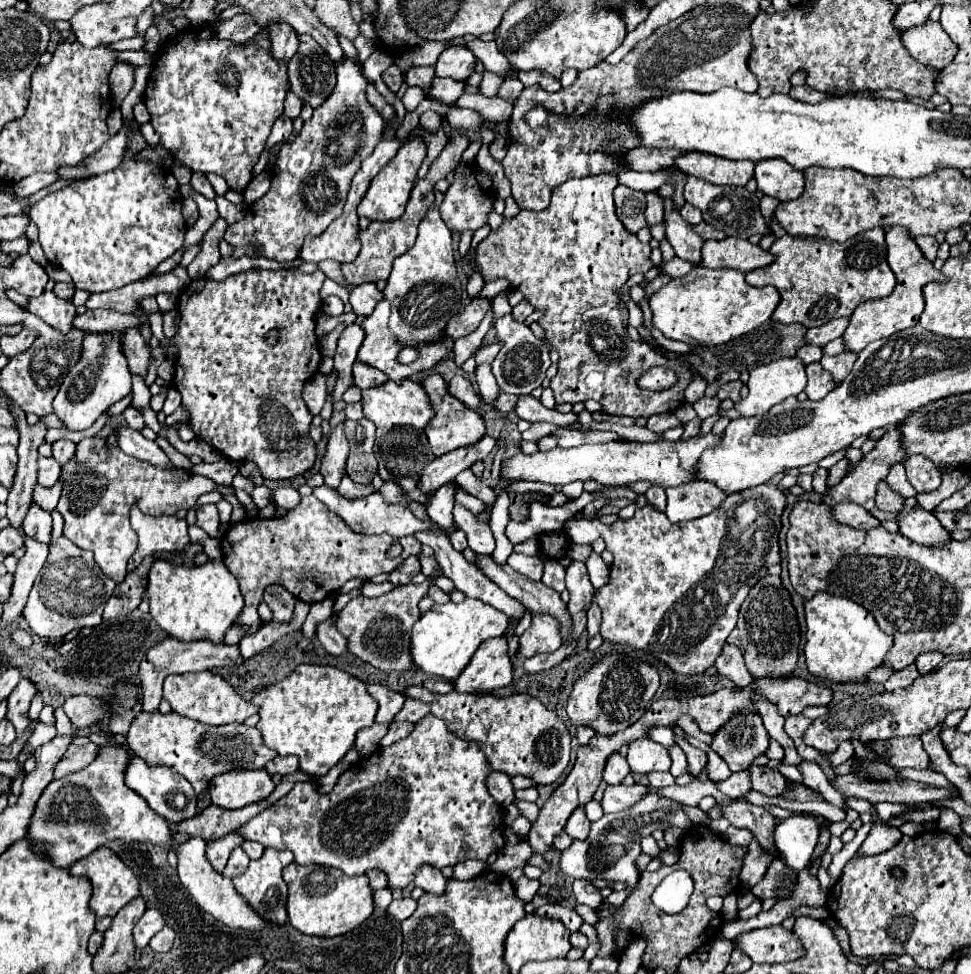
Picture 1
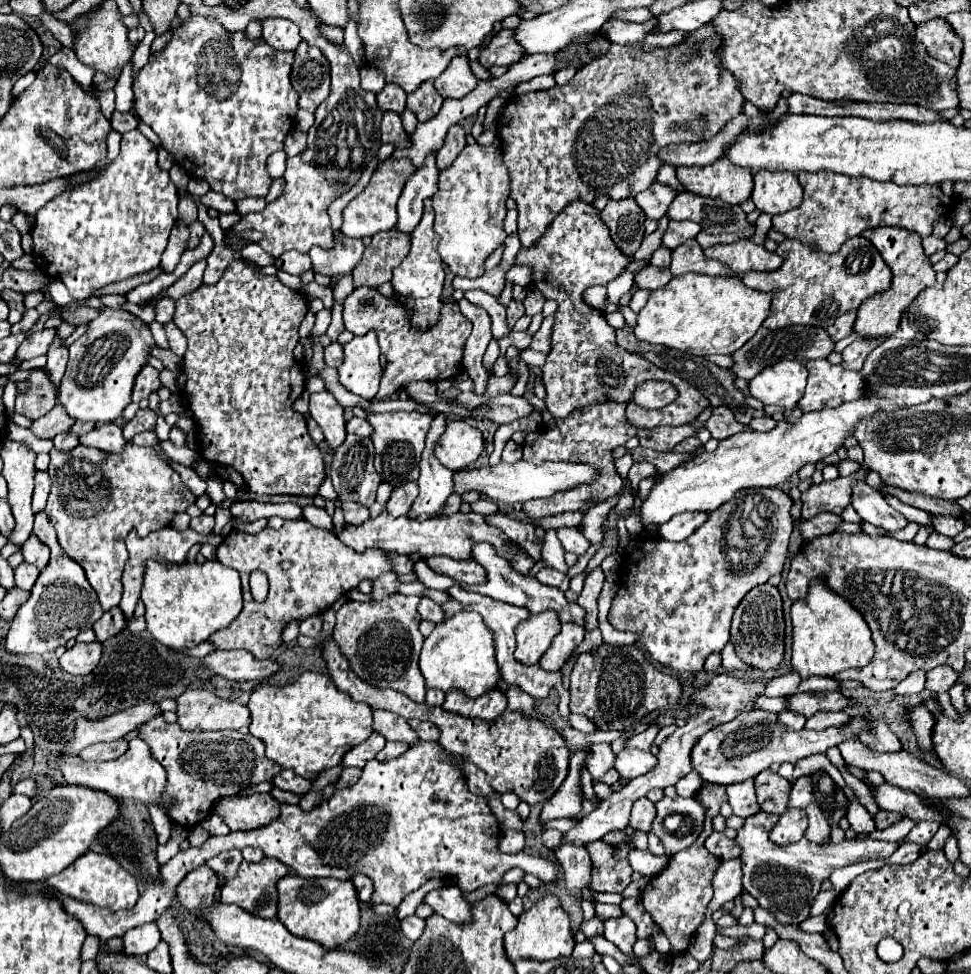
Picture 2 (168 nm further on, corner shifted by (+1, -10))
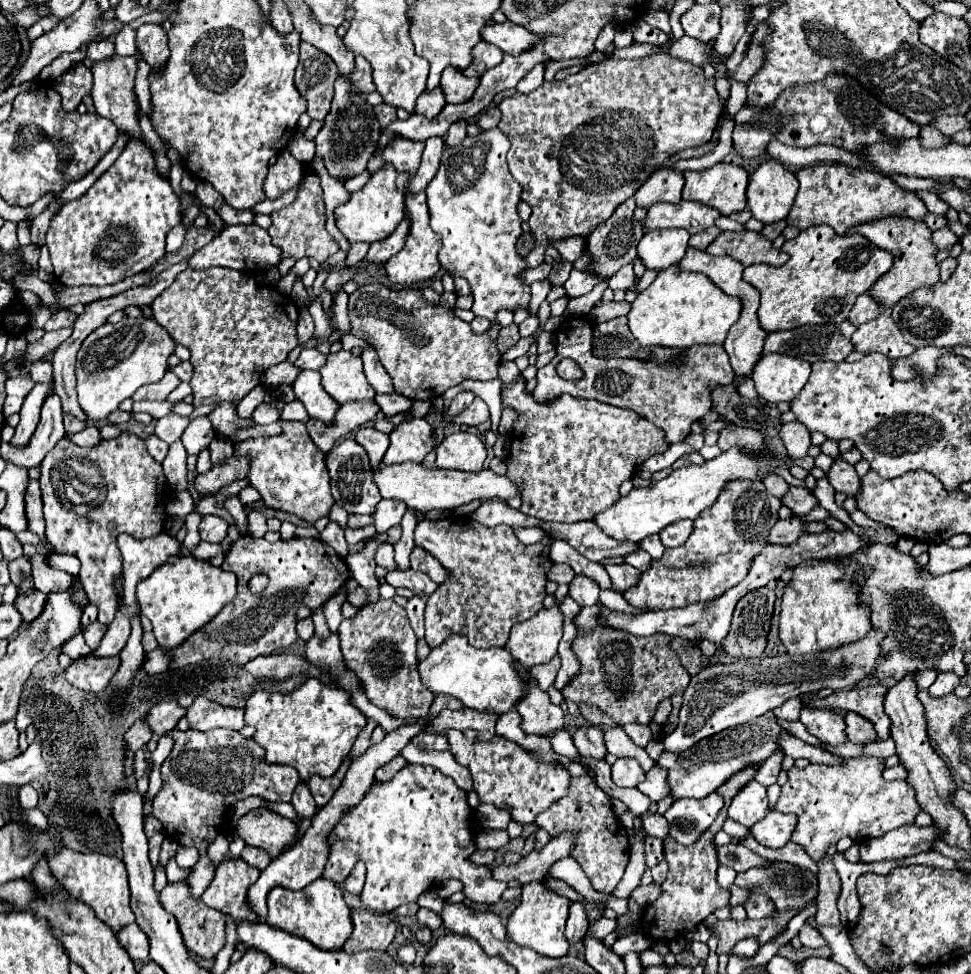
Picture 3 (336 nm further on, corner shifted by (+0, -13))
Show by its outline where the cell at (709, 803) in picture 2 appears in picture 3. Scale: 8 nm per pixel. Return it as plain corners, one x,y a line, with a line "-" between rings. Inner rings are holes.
739,772
729,780
729,784
723,784
717,788
717,794
723,796
725,806
721,808
717,820
711,824
711,828
697,840
693,846
679,846
673,842
669,836
663,840
665,842
665,858
669,862
669,874
667,880
661,884
661,894
659,898
645,906
643,910
643,930
653,938
653,940
675,940
685,934
689,928
697,928
709,914
713,914
717,908
723,908
729,904
729,890
723,890
717,884
717,854
715,854
715,844
713,836
721,830
725,818
727,818
727,808
733,800
733,796
743,788
749,780
753,780
755,772

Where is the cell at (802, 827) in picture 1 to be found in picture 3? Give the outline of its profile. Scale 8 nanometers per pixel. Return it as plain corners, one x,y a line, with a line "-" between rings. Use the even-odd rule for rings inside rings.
769,812
761,822
757,822
751,832
759,844
769,848
783,848
797,826
797,816
783,812

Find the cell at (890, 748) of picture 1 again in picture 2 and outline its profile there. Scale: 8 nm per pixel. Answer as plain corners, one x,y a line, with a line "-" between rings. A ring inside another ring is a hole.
868,715
868,721
872,721
872,733
862,733
862,743
878,753
892,753
902,751
900,739
888,729
888,723
882,719
874,719

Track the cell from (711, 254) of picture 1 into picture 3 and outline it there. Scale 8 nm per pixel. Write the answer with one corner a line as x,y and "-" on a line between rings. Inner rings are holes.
723,232
713,244
709,244
707,252
711,256
731,256
739,260
743,266
751,264
769,264
783,266
787,262
787,254
775,250
769,240
765,240
759,232

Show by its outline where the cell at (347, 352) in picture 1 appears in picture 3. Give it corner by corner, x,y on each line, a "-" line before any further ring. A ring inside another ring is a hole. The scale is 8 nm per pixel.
311,348
311,350
301,352
301,356
297,358
295,366
307,368
307,370
321,370
325,366
325,360
327,360
325,354
321,354
317,348

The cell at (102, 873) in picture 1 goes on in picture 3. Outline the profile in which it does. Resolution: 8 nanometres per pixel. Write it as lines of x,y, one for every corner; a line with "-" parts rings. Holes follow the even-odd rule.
61,850
55,856
49,858
49,870
57,878
57,882
63,886
63,890
73,898
81,900
83,904
91,906
95,910
95,916
109,924
113,932
119,932
121,928
133,924
133,910
129,906
129,880
125,864
115,856
105,854
81,854
75,850

